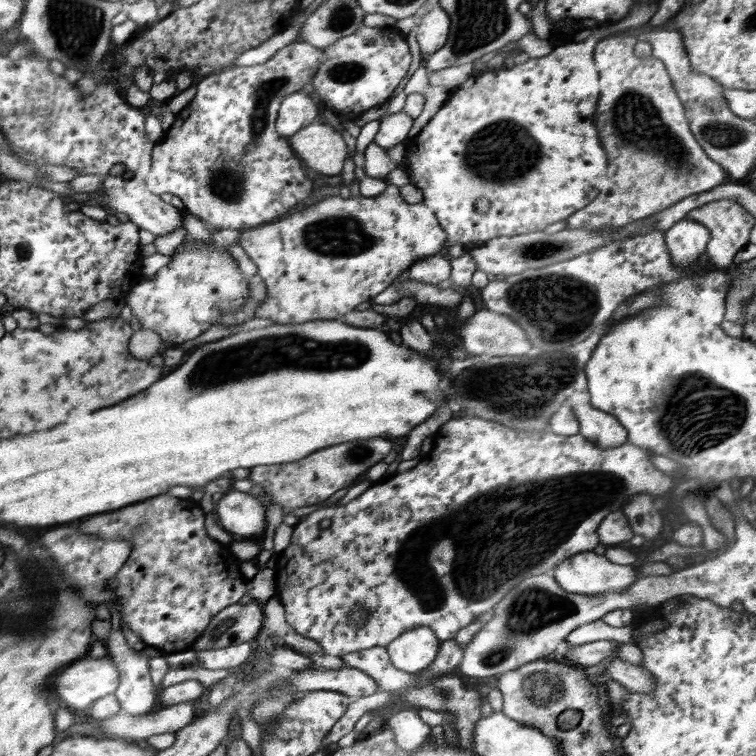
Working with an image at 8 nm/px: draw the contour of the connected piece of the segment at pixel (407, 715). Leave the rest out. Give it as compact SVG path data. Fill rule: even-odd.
M407 708L393 713L386 722L394 731L394 743L407 752L414 752L426 744L432 732L432 727L420 719L416 709Z

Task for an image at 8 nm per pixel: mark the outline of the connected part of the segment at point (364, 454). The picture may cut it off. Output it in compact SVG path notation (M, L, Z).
M358 438L354 442L344 442L338 446L330 446L326 450L318 450L304 459L294 462L260 465L250 468L250 481L258 483L270 495L274 503L282 507L287 516L295 508L320 504L330 498L332 494L350 487L348 484L366 472L370 466L380 462L386 454L390 454L392 442L384 438Z

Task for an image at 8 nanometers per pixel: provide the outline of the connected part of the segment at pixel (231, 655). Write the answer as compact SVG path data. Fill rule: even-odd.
M251 641L237 642L226 648L195 651L195 658L198 665L208 670L234 669L246 662L254 647Z

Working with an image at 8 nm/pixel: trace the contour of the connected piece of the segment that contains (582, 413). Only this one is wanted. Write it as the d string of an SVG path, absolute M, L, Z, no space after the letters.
M590 404L575 405L573 410L579 423L579 434L594 446L610 449L627 442L627 430L614 416Z

